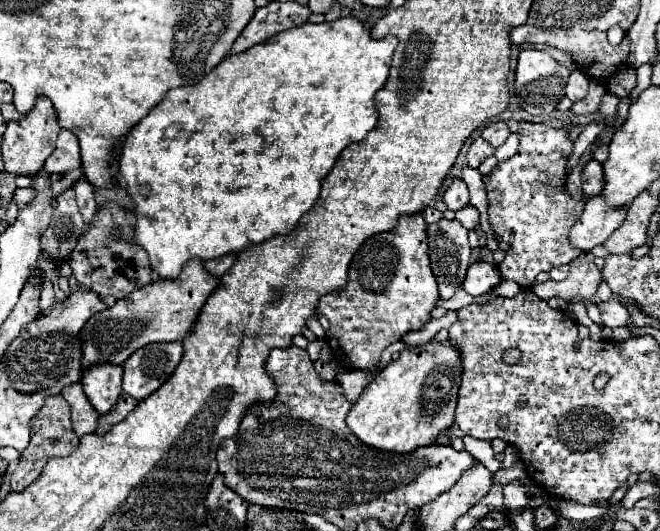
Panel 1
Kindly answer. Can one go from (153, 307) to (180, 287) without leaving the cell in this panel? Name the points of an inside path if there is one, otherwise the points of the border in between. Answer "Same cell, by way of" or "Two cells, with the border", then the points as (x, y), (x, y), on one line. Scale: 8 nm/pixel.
Same cell, by way of (164, 296)

